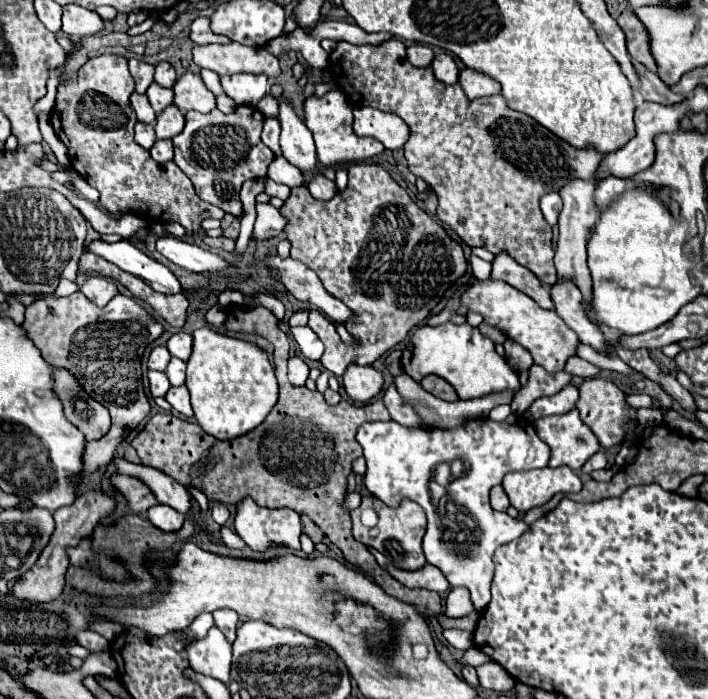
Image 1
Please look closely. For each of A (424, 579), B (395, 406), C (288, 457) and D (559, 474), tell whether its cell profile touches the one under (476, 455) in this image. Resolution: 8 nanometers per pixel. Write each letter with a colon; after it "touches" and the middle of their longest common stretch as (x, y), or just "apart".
A: touches (441, 571)
B: touches (403, 424)
C: touches (360, 425)
D: touches (522, 470)

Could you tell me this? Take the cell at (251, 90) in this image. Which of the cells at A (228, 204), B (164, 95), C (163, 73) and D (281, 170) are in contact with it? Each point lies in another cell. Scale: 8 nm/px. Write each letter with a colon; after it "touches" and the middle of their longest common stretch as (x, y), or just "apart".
A: touches (247, 104)
B: apart
C: apart
D: apart

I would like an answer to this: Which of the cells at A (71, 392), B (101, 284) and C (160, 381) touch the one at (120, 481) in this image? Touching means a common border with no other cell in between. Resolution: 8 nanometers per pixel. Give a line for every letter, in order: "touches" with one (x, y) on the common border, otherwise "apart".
A: apart
B: apart
C: apart

